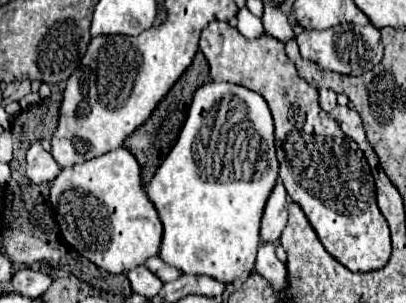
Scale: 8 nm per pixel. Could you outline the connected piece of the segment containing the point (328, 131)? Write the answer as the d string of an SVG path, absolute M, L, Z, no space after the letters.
M214 21L206 29L202 29L200 35L200 51L204 53L208 65L210 65L210 79L212 81L228 81L242 87L248 87L256 93L260 93L274 117L274 135L276 135L276 155L280 163L280 179L294 203L298 203L308 217L312 229L316 231L320 243L324 249L346 269L350 271L376 271L382 269L390 259L390 231L384 215L380 213L376 205L376 187L370 173L370 167L350 137L346 137L334 121L326 117L326 113L318 105L318 91L306 83L294 63L288 59L284 51L284 43L270 35L262 35L260 39L246 39L238 33L236 27L230 27L224 21Z

